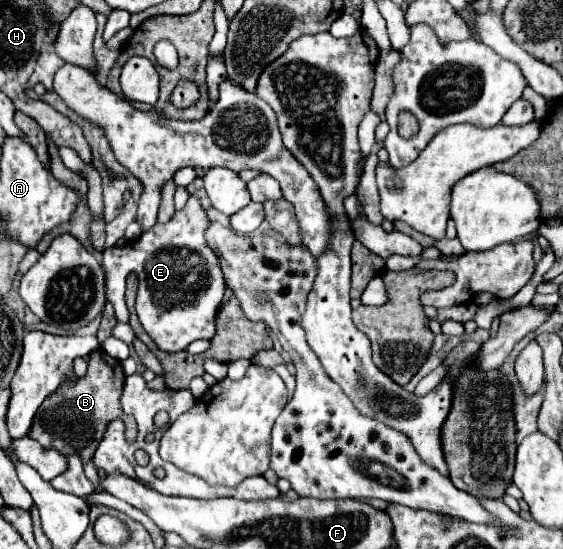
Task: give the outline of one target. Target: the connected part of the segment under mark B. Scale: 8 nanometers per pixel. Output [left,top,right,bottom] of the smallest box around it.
[29,347,123,465]

